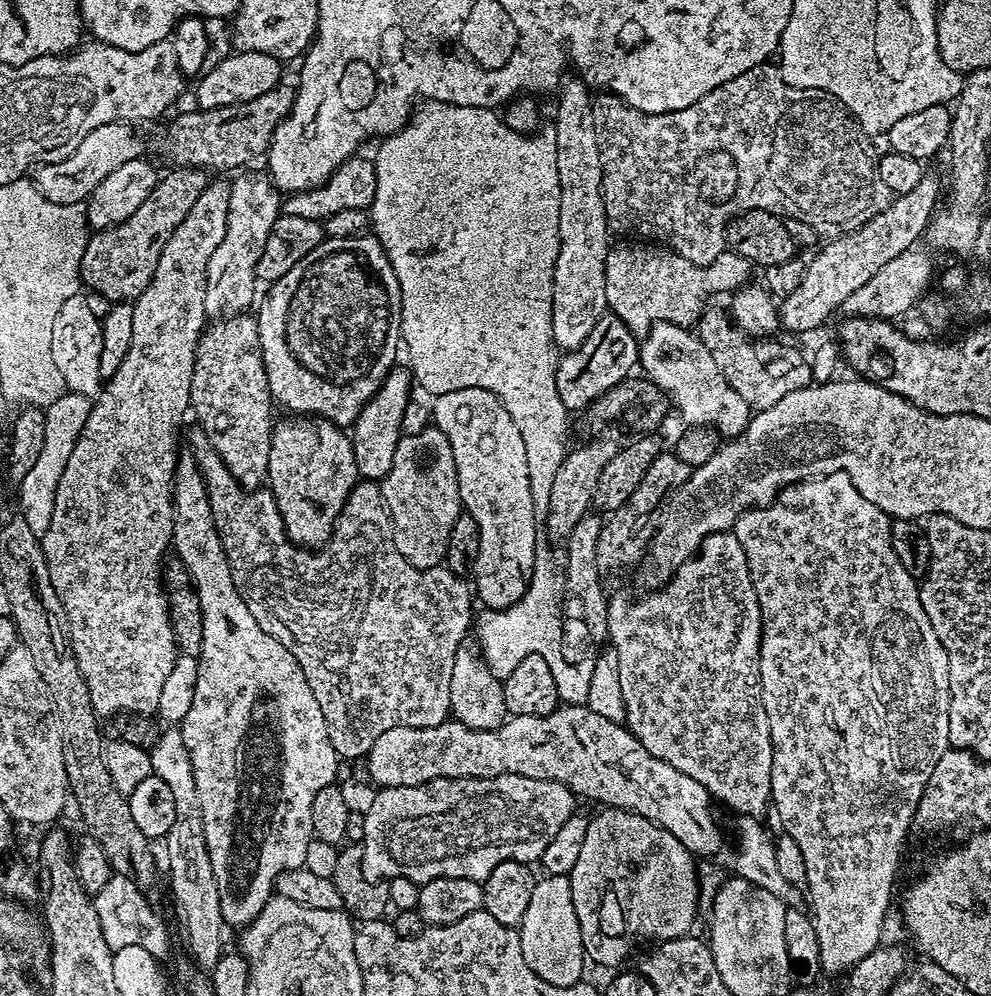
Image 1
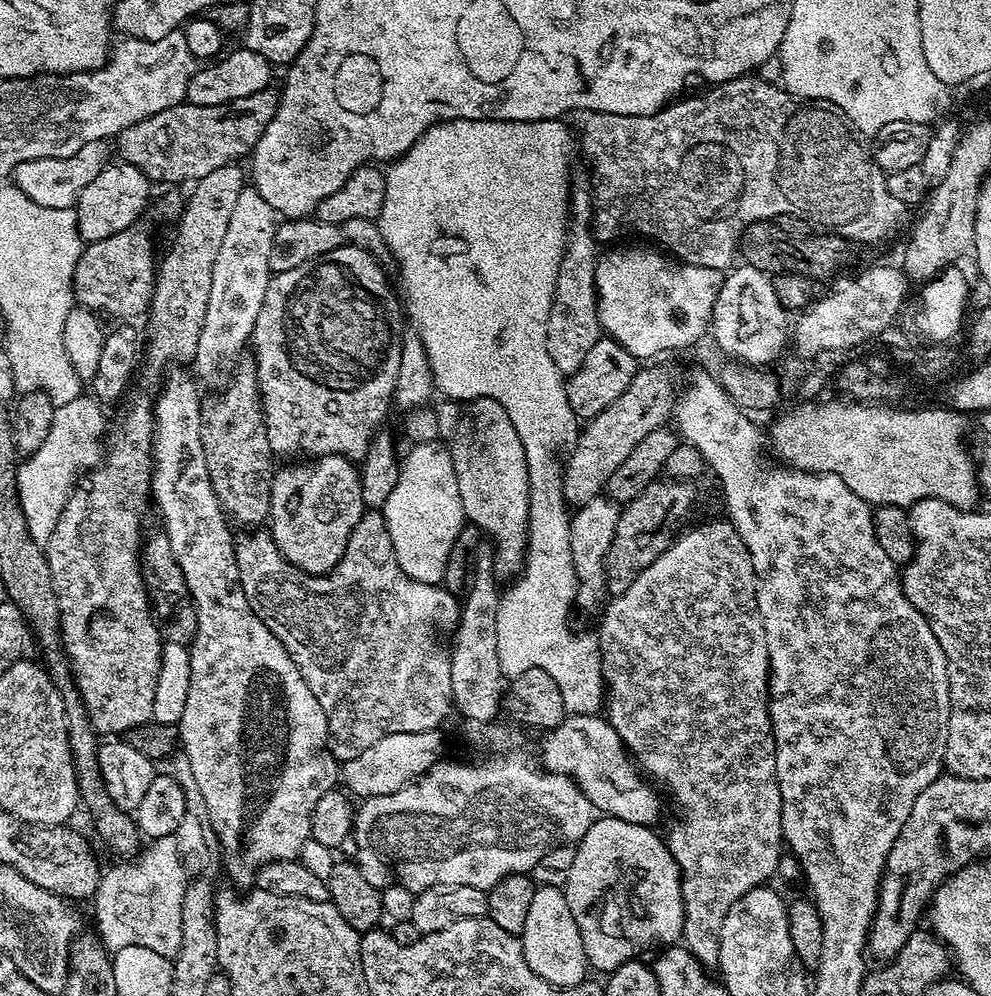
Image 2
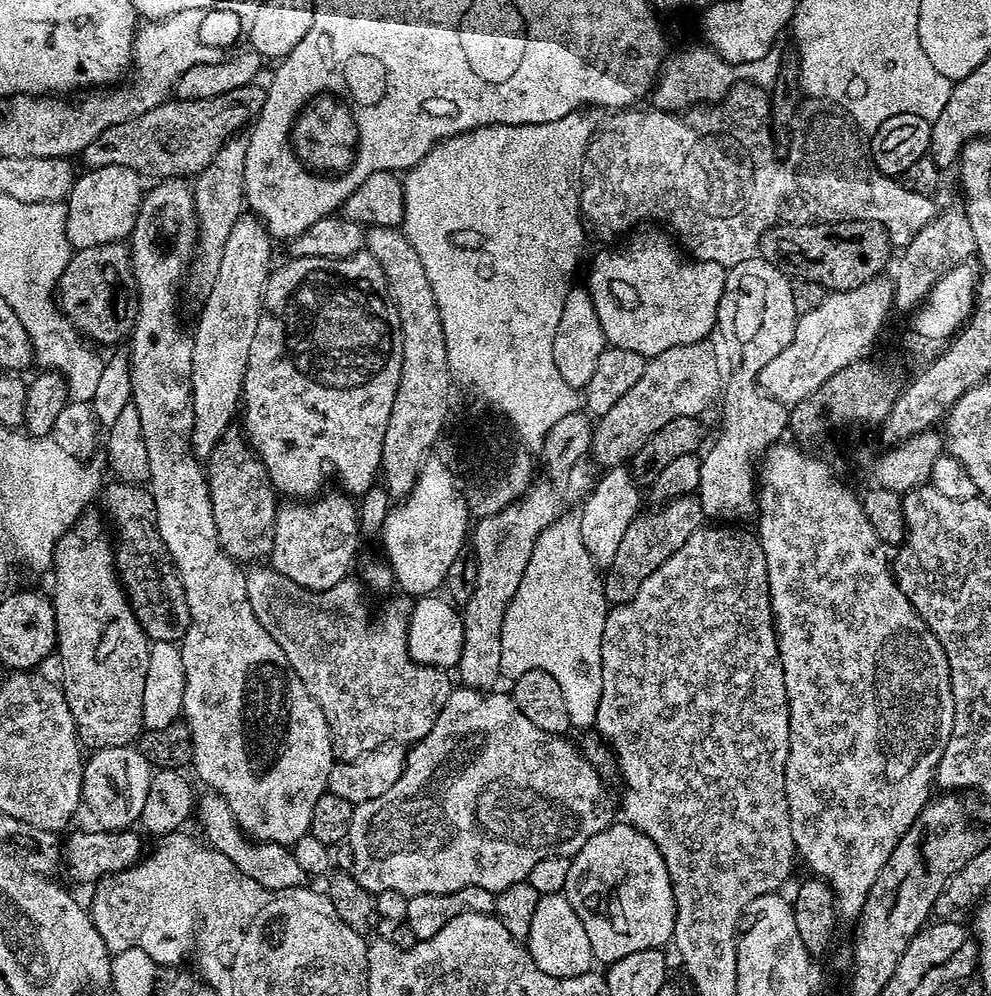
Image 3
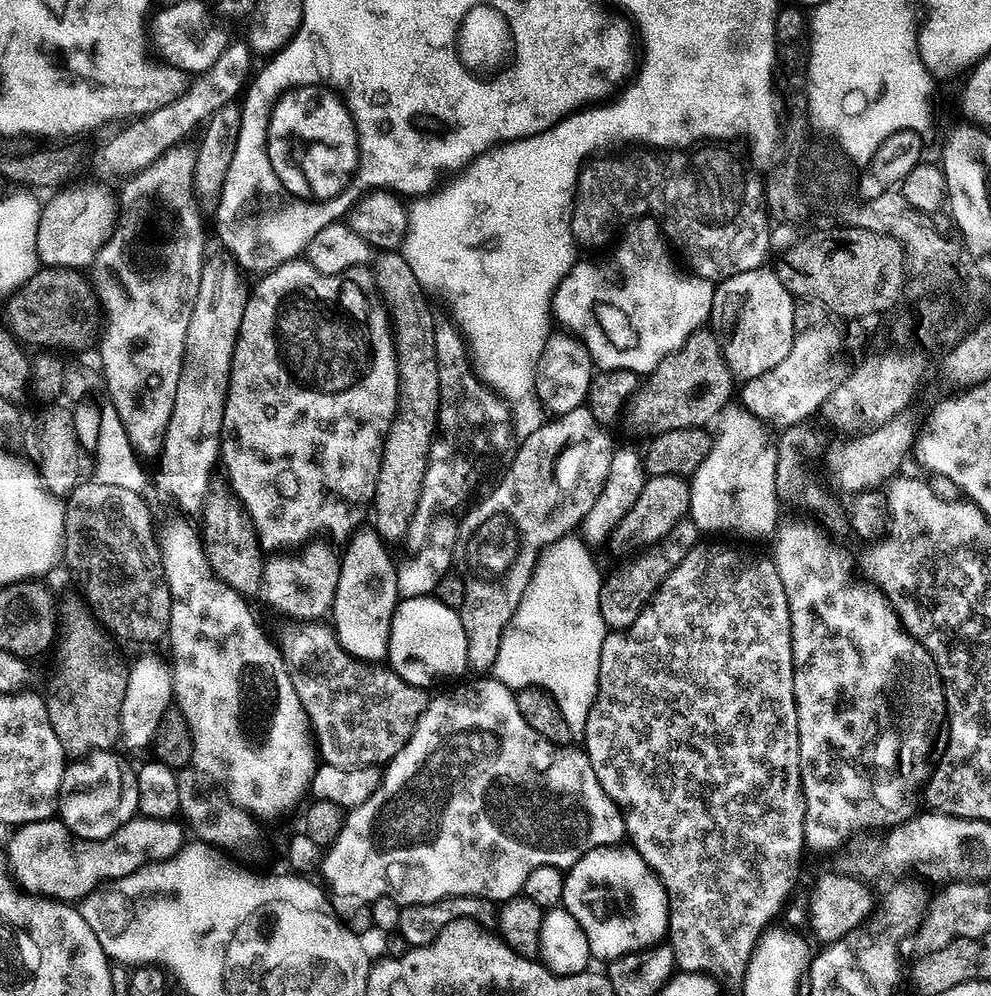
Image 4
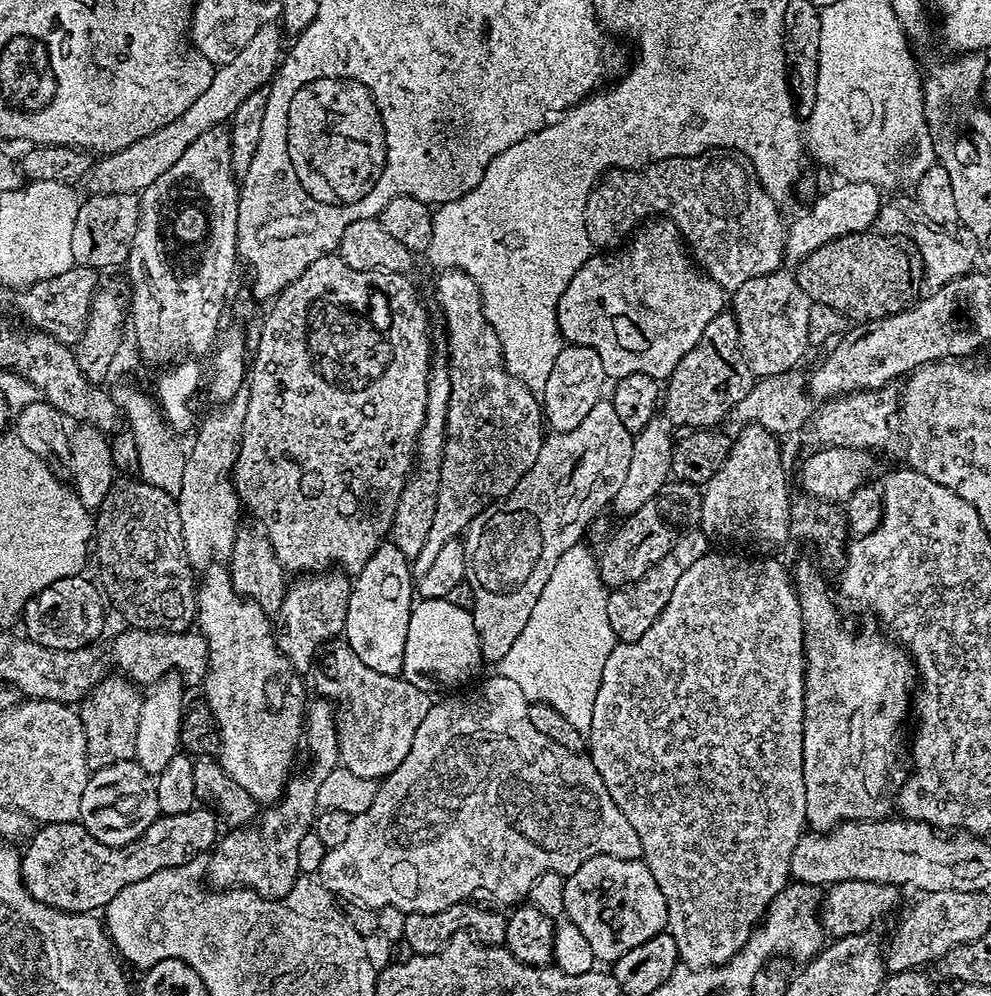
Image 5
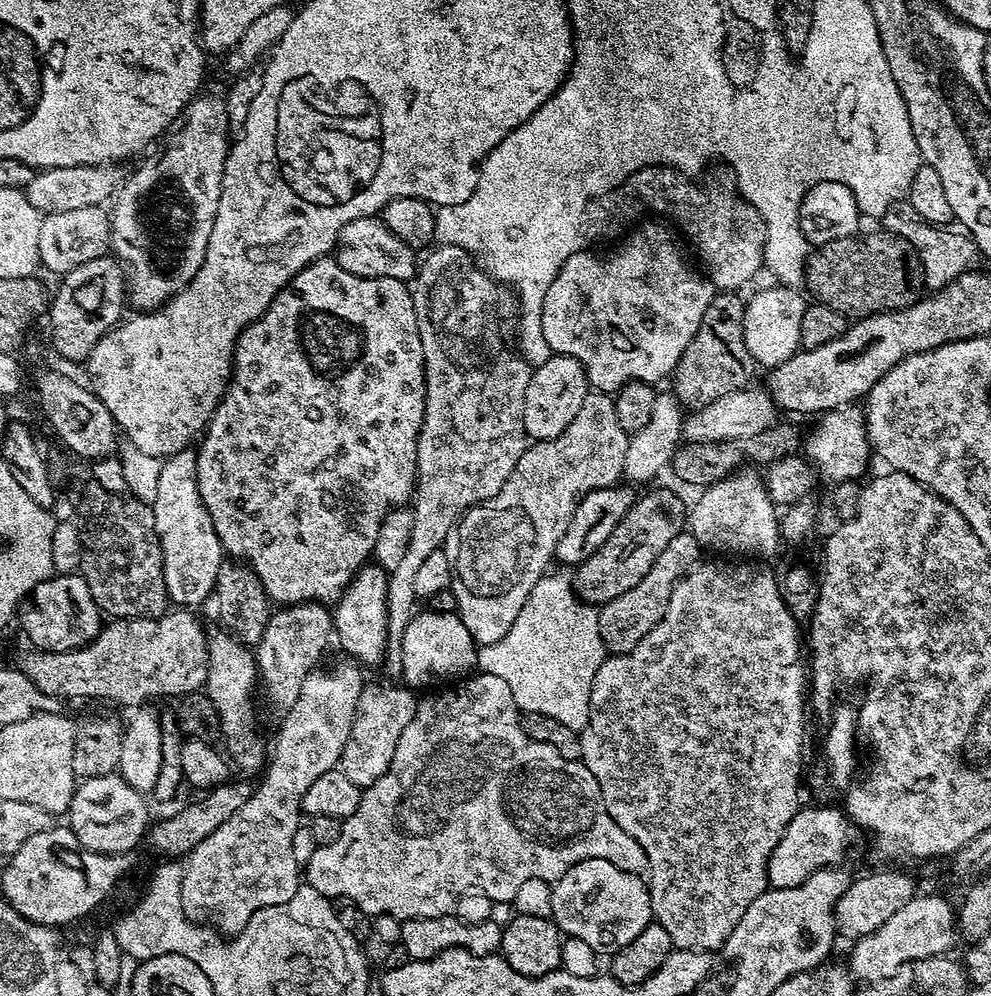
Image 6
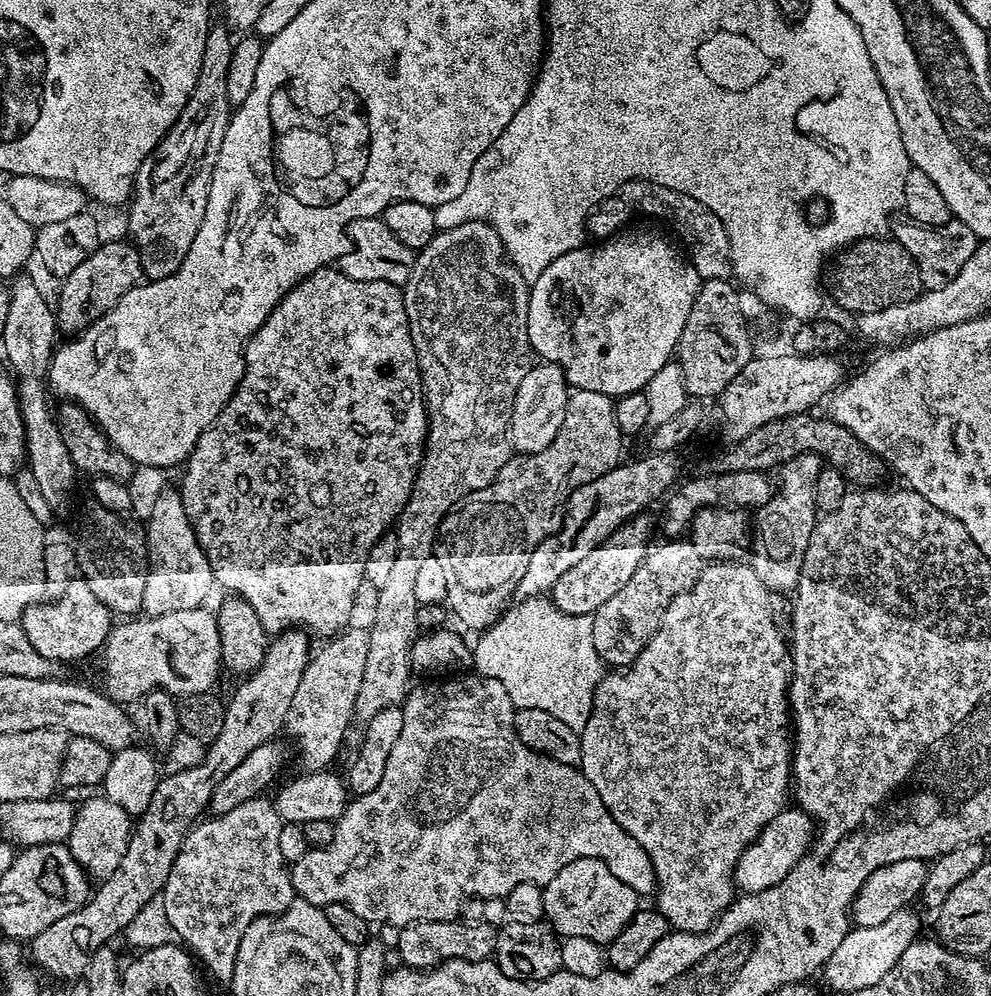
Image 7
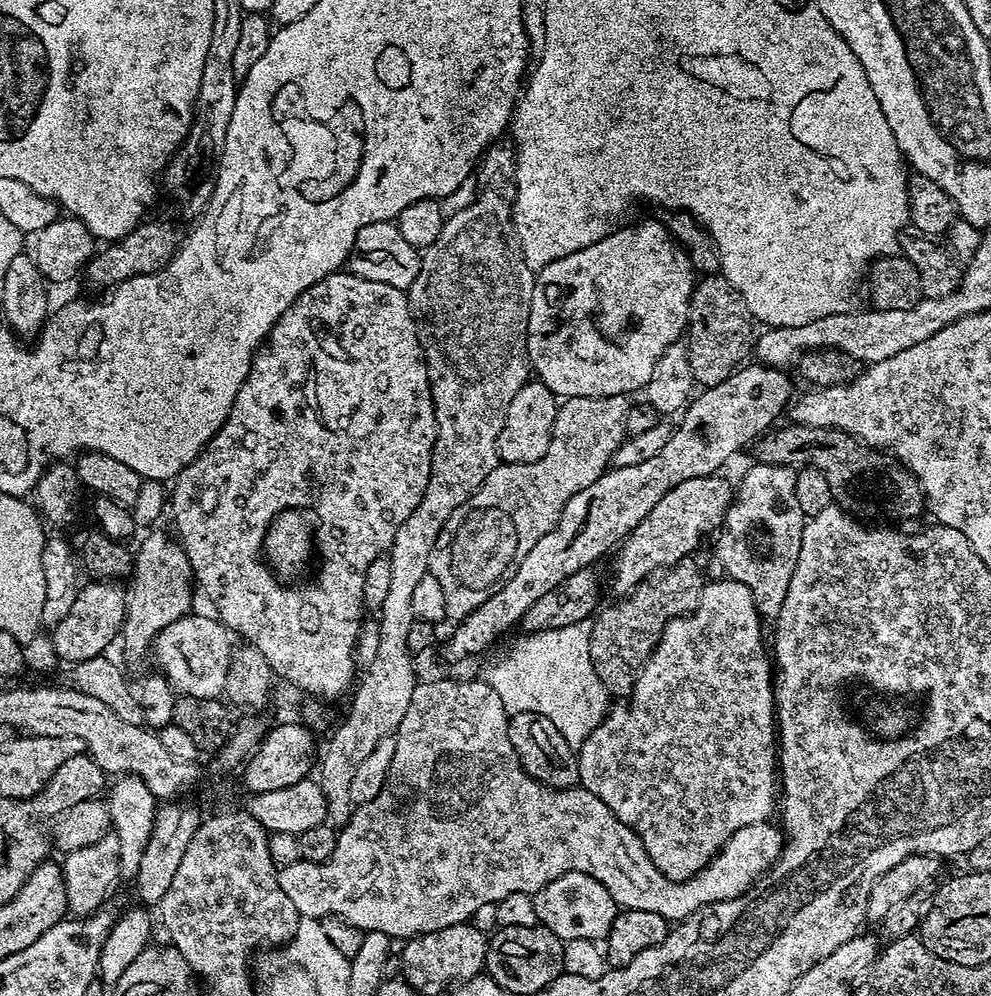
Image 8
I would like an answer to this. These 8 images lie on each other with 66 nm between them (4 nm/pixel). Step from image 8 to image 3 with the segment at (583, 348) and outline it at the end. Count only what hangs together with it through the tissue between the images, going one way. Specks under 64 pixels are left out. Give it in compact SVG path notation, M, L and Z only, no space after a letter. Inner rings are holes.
M656 226L641 227L624 240L629 239L625 244L617 243L616 252L598 253L588 272L586 291L592 298L592 306L596 309L596 317L604 330L607 343L622 351L636 352L643 358L657 356L662 354L662 350L670 350L674 346L699 344L708 335L711 337L716 327L718 302L724 289L726 269L723 264L680 260L681 253L677 245L670 236L668 241L667 235L667 231Z

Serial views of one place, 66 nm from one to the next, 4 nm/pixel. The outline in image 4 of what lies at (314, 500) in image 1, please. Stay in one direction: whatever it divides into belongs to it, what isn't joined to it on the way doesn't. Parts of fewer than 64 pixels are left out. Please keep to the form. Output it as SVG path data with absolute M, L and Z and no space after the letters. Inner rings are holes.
M305 543L297 556L276 556L264 561L263 596L277 613L288 608L285 617L292 612L304 612L304 622L315 621L312 612L320 612L320 608L331 609L333 603L328 601L328 596L335 598L341 568L338 552L324 544L312 543Z

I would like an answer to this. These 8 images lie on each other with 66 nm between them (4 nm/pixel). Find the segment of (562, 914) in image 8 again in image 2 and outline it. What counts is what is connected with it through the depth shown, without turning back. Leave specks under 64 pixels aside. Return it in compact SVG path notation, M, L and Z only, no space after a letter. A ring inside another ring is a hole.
M601 815L592 821L590 830L575 845L574 867L570 870L570 878L566 878L563 886L566 902L569 903L570 913L577 922L578 930L581 932L582 945L585 946L585 954L589 965L601 974L613 972L618 966L622 966L627 960L637 959L647 948L659 949L661 946L672 946L684 935L684 899L682 898L682 886L680 885L680 867L676 864L676 859L669 850L665 837L660 837L658 833L646 824L635 824L626 822L622 818Z

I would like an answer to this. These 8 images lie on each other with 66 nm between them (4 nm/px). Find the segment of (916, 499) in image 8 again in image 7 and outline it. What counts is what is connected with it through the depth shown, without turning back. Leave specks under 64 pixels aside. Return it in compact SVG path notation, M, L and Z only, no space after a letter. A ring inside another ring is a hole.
M803 412L786 418L774 418L774 422L766 422L766 426L758 426L758 430L750 430L750 434L729 443L727 445L729 448L724 448L717 456L710 457L705 462L703 471L708 474L732 471L756 471L768 474L771 473L771 468L779 469L791 459L812 453L820 456L829 469L830 467L837 468L852 483L849 485L855 486L857 489L879 485L883 481L880 479L883 478L884 472L886 473L884 461L875 456L862 442L858 442L858 438L854 438L854 434L850 434L850 430L846 430L841 424L836 424L823 415L820 415L821 417L816 415Z

